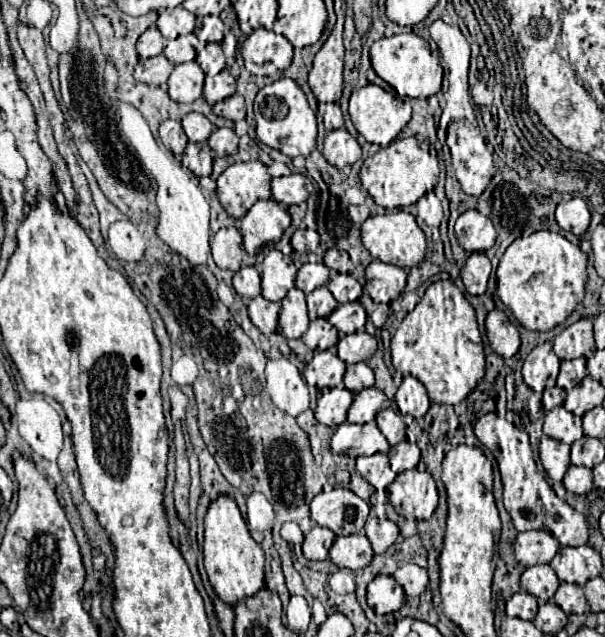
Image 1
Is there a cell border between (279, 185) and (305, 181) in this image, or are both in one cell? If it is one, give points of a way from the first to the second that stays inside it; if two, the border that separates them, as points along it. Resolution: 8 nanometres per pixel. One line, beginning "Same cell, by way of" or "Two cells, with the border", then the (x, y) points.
Same cell, by way of (292, 180)

